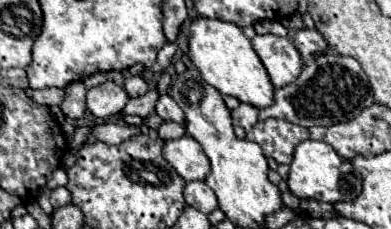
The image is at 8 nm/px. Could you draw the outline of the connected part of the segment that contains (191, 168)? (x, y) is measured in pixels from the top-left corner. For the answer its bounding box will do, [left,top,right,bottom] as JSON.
[163,136,209,182]

